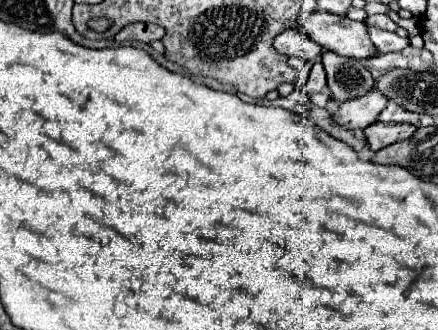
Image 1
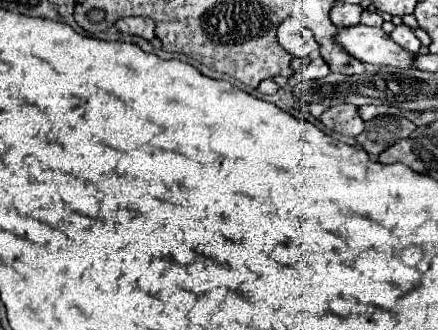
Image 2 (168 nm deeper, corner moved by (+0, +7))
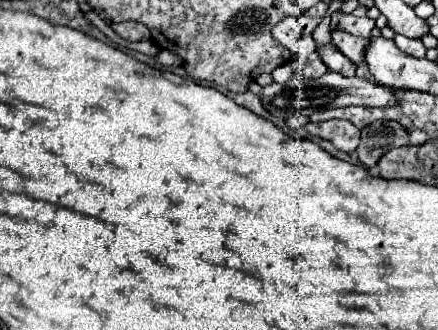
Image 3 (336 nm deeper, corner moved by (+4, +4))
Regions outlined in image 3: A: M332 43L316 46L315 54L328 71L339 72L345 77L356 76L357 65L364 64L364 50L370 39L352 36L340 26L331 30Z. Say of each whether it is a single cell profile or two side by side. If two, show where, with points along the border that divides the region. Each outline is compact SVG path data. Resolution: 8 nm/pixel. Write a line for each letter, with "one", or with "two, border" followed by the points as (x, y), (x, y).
A: two, border (331, 43), (344, 54), (356, 65)

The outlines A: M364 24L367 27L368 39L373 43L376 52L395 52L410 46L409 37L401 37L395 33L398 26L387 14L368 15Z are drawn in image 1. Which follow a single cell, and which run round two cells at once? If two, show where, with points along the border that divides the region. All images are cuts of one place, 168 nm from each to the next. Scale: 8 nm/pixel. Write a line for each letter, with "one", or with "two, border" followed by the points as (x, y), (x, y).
A: two, border (366, 25), (374, 25), (394, 33)

